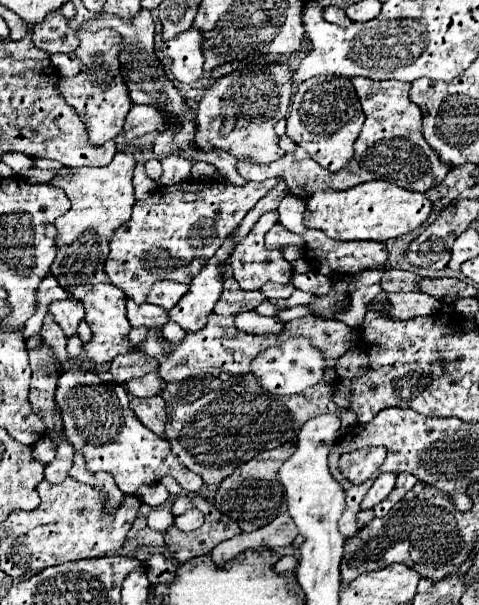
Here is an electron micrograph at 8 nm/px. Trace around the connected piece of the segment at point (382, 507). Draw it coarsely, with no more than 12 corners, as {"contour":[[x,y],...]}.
{"contour":[[399,474],[393,492],[373,508],[385,516],[415,484],[411,474]]}

